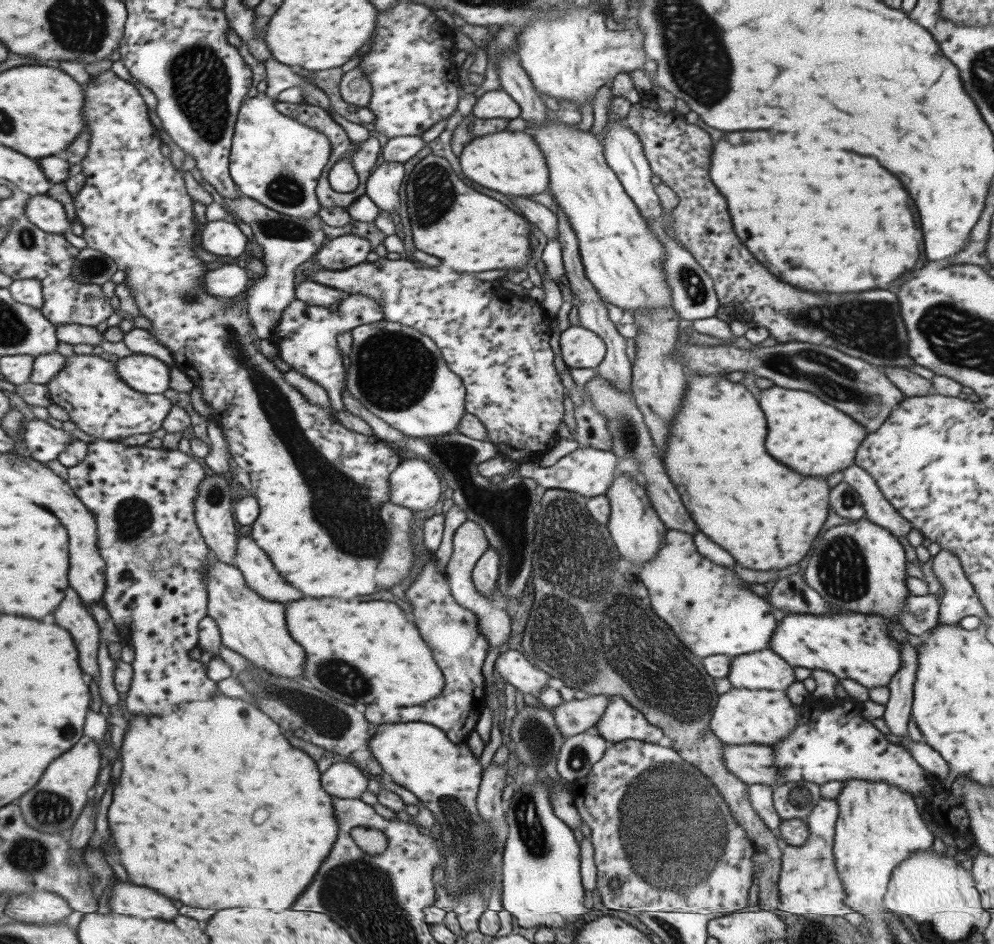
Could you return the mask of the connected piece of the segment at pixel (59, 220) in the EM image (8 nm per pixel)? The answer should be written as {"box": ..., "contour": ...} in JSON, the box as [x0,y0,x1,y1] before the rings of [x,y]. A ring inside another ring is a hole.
{"box":[25,195,70,235],"contour":[[[33,195],[27,199],[25,218],[39,230],[51,234],[61,235],[70,225],[63,205],[47,195]]]}

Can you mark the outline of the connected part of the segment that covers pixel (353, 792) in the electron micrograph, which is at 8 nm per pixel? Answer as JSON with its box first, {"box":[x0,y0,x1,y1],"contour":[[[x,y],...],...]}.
{"box":[320,762,369,798],"contour":[[[349,762],[331,763],[320,773],[323,790],[335,798],[357,798],[365,792],[369,776]]]}

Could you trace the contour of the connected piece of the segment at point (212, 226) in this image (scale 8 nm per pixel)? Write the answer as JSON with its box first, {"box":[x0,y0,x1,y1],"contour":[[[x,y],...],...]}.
{"box":[201,220,248,258],"contour":[[[222,220],[206,221],[201,228],[201,248],[215,256],[235,258],[245,251],[248,233],[236,224]]]}

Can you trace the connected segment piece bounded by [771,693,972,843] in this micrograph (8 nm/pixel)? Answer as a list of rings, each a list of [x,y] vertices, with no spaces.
[[[809,693],[803,703],[795,708],[795,728],[783,740],[771,746],[775,767],[779,773],[777,781],[807,781],[820,785],[832,780],[857,778],[867,782],[885,782],[912,797],[923,798],[926,813],[932,816],[940,828],[952,837],[957,836],[957,839],[971,843],[969,815],[965,809],[966,805],[963,804],[963,796],[953,796],[946,785],[926,773],[913,760],[907,749],[889,743],[879,729],[861,716],[862,708],[863,703],[853,698],[837,698],[834,702],[825,703],[819,702],[819,697]]]

